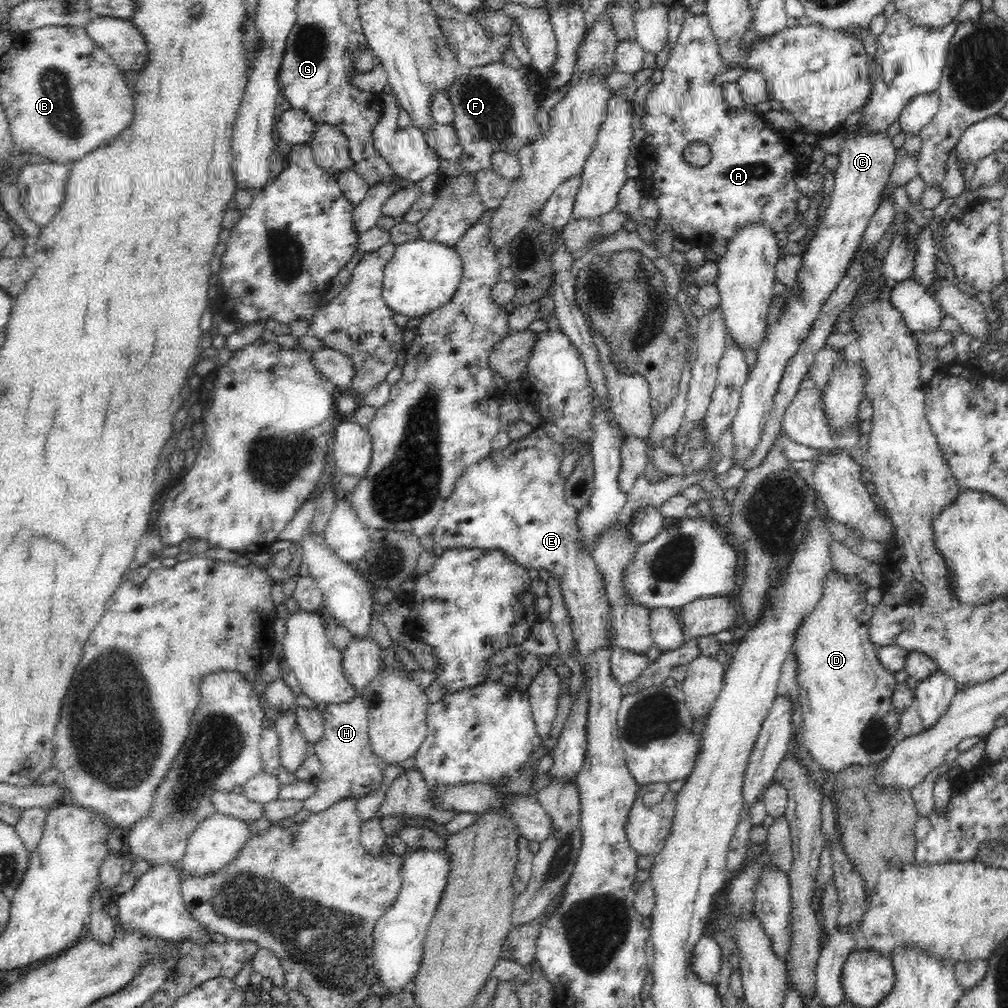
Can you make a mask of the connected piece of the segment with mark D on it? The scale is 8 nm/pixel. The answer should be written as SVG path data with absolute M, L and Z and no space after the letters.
M833 569L828 570L821 600L797 631L793 645L798 662L799 704L803 721L798 742L818 762L820 769L831 774L850 766L876 764L890 756L899 744L896 736L900 713L891 699L897 681L895 674L881 666L877 657L878 647L870 641L869 631L875 607L864 601L868 587L855 578L845 578Z

